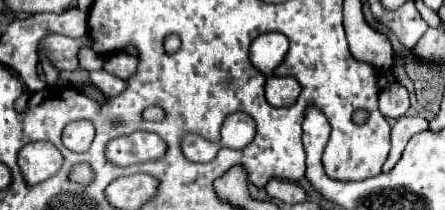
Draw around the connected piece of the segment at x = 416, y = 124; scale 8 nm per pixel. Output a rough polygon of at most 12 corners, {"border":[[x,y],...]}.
{"border":[[403,116],[391,129],[391,150],[383,172],[390,172],[408,141],[429,129],[420,116]]}

